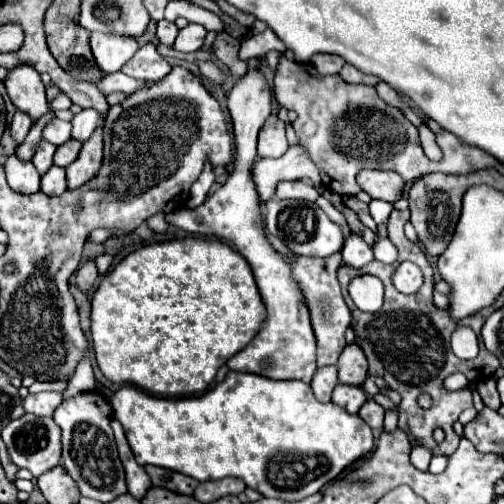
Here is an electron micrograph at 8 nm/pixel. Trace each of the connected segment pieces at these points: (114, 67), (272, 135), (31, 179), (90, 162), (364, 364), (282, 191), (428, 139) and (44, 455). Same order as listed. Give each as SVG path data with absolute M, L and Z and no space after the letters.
M92 33L90 47L94 51L94 59L104 73L120 71L132 55L138 51L138 43L128 35L110 35L110 33Z
M270 115L258 135L258 155L260 157L280 157L288 149L285 124L276 117Z
M8 157L4 163L8 185L16 193L38 193L40 191L40 173L32 161L22 161L18 157Z
M98 127L92 133L92 137L84 141L78 159L66 167L68 189L76 189L82 183L90 181L90 177L98 173L100 165L102 165L102 127Z
M350 343L344 347L336 367L338 367L340 383L346 383L346 385L360 387L368 375L368 361L364 357L364 351L356 343Z
M280 181L276 185L276 199L302 199L302 201L316 201L320 193L312 187L306 185L304 181Z
M424 123L418 127L418 131L420 131L420 141L422 141L424 153L426 153L430 159L442 159L442 149L438 147L438 143L436 143L436 139L434 139L434 133L432 133Z
M26 413L20 419L14 419L8 427L4 427L2 439L8 447L10 459L18 467L28 469L34 477L40 477L60 463L60 427L52 421L52 417L36 417Z

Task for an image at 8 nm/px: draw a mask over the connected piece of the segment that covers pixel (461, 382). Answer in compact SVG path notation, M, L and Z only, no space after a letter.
M452 373L444 379L444 387L448 391L458 391L458 389L464 389L466 385L468 385L468 379L462 373Z

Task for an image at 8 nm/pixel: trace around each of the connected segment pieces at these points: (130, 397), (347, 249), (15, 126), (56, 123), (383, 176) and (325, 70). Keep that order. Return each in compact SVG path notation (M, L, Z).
M230 371L222 383L196 397L164 399L148 395L138 387L124 385L114 393L110 403L114 419L122 423L140 465L160 465L198 481L238 477L270 499L300 501L314 495L374 447L372 429L362 417L350 415L334 403L320 403L310 391L310 385L298 379L274 381L256 373Z
M350 235L342 247L342 259L346 265L360 269L374 259L374 253L372 253L372 247L368 247L362 237Z
M16 111L14 119L12 119L12 125L10 125L10 131L12 131L12 137L16 143L22 143L22 139L28 135L32 127L32 119L28 113L22 113L22 111Z
M52 119L44 131L42 131L42 137L54 145L62 145L70 139L70 131L72 131L72 125L68 121L60 121L60 119Z
M362 169L358 173L358 185L366 191L372 199L382 199L388 203L396 203L404 193L404 179L394 171L372 171Z
M314 55L312 57L312 65L322 75L334 75L334 73L338 73L344 63L346 61L342 57L338 57L338 55Z

